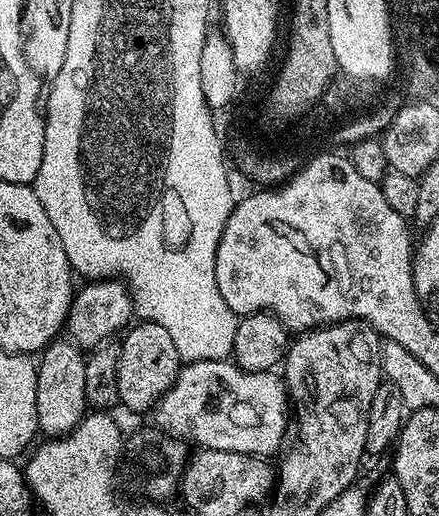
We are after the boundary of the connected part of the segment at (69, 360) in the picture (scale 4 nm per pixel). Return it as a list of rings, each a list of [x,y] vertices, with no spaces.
[[[58,337],[40,352],[35,385],[35,413],[40,434],[45,437],[70,435],[87,414],[86,356],[72,341]]]

